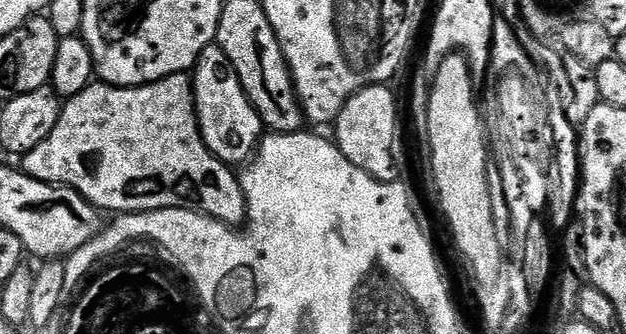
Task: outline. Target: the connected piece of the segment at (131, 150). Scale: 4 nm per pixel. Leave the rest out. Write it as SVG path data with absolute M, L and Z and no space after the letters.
M173 73L150 85L136 85L132 89L121 89L118 85L105 83L92 83L87 89L80 91L80 95L69 98L63 104L56 127L52 127L52 135L48 135L48 139L44 139L44 143L40 143L40 147L25 154L21 161L21 168L29 177L46 181L49 185L67 185L70 189L75 189L81 197L85 197L95 209L99 211L111 209L111 214L114 215L119 213L151 213L157 209L194 209L197 213L205 213L207 217L215 217L217 221L223 221L231 227L241 226L246 219L246 200L239 174L231 166L222 162L219 157L212 155L212 151L208 151L198 126L198 116L194 110L194 86L186 73Z

